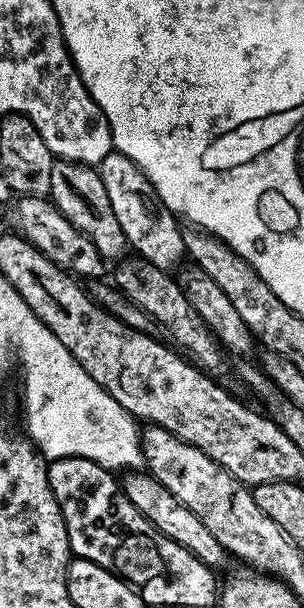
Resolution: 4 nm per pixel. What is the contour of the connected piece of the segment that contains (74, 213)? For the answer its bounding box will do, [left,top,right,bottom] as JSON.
[49,160,128,259]

